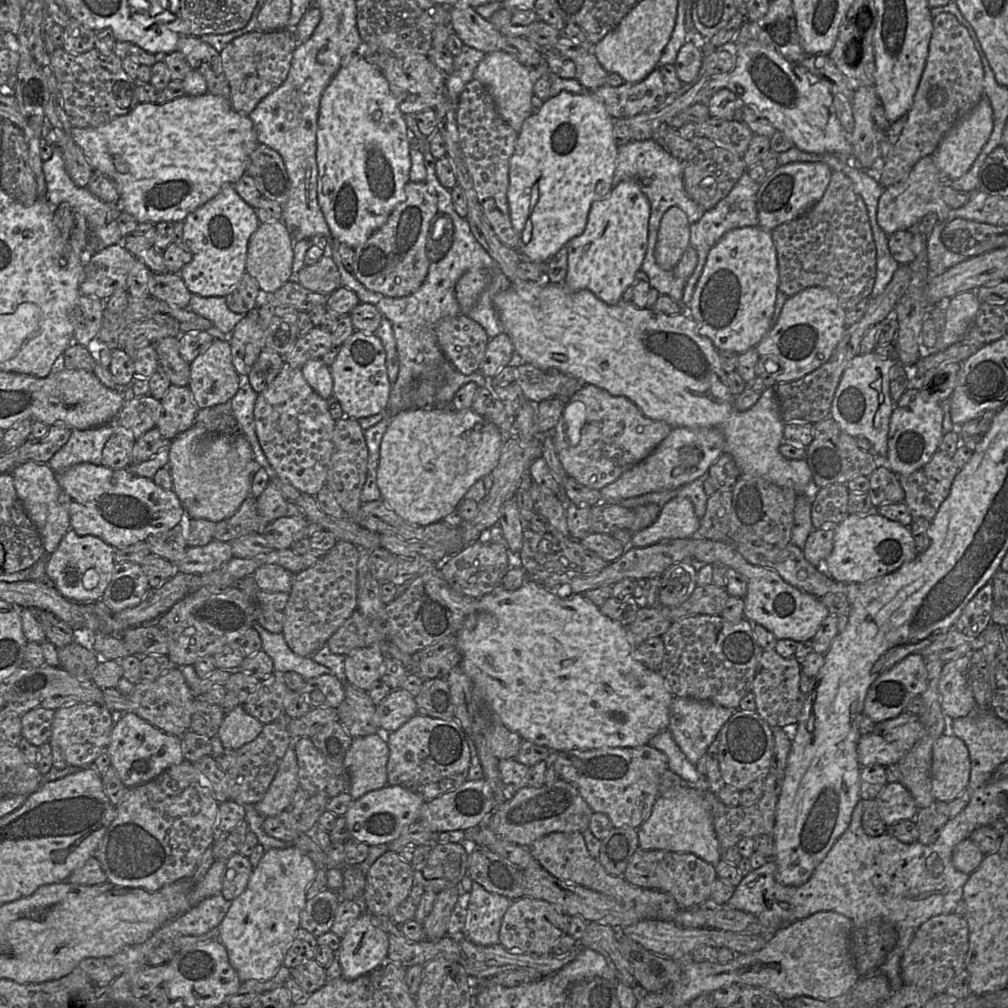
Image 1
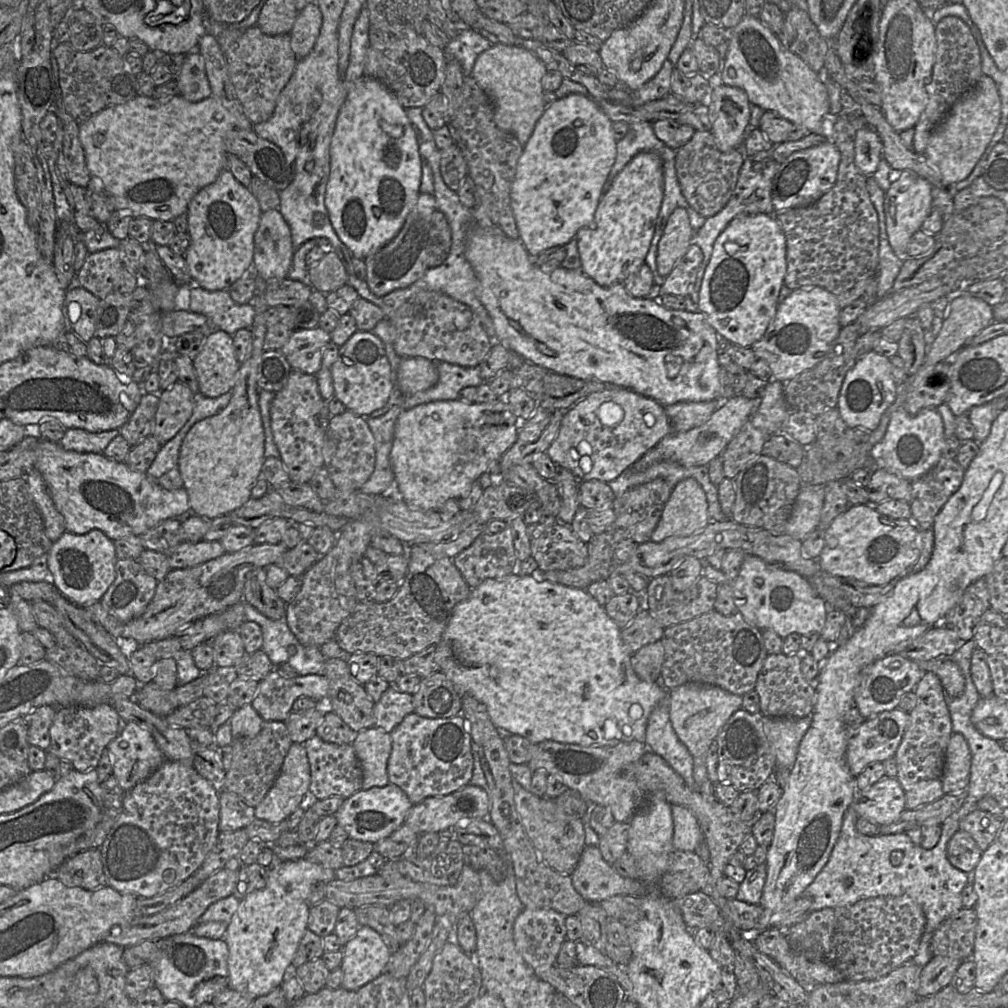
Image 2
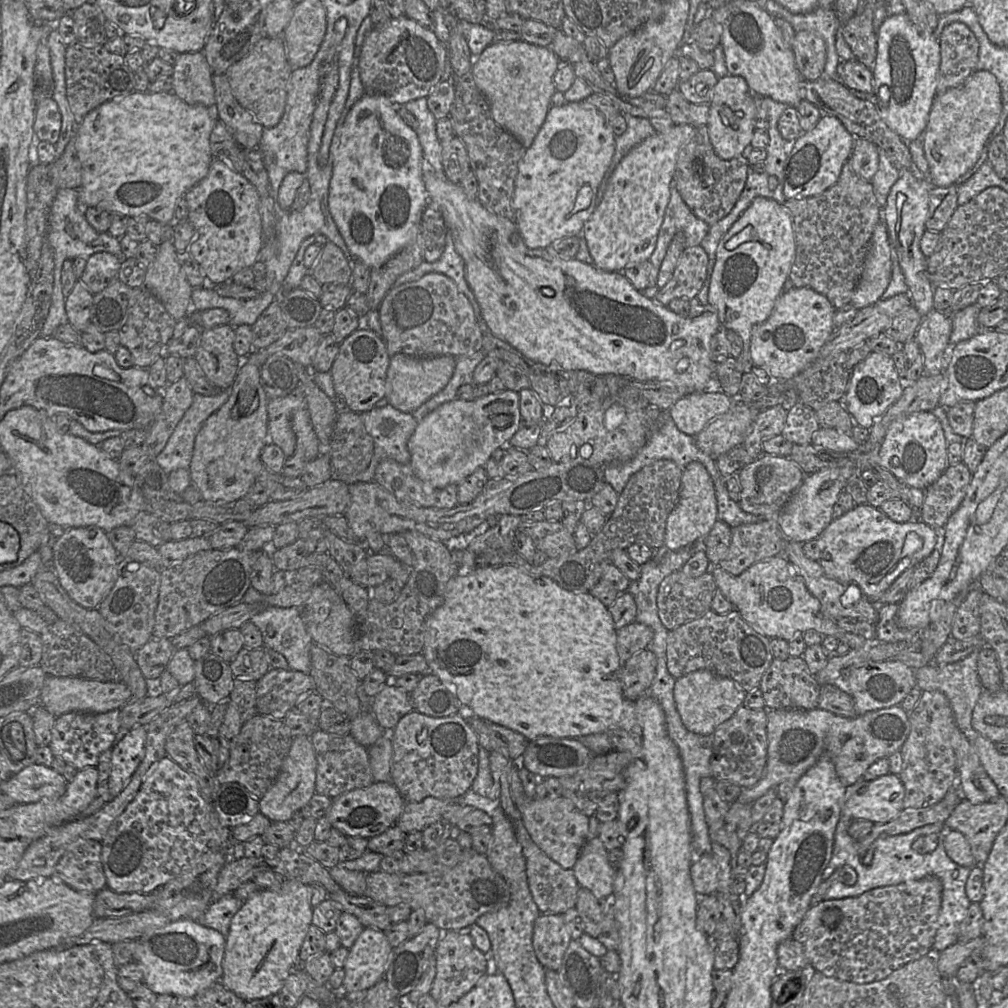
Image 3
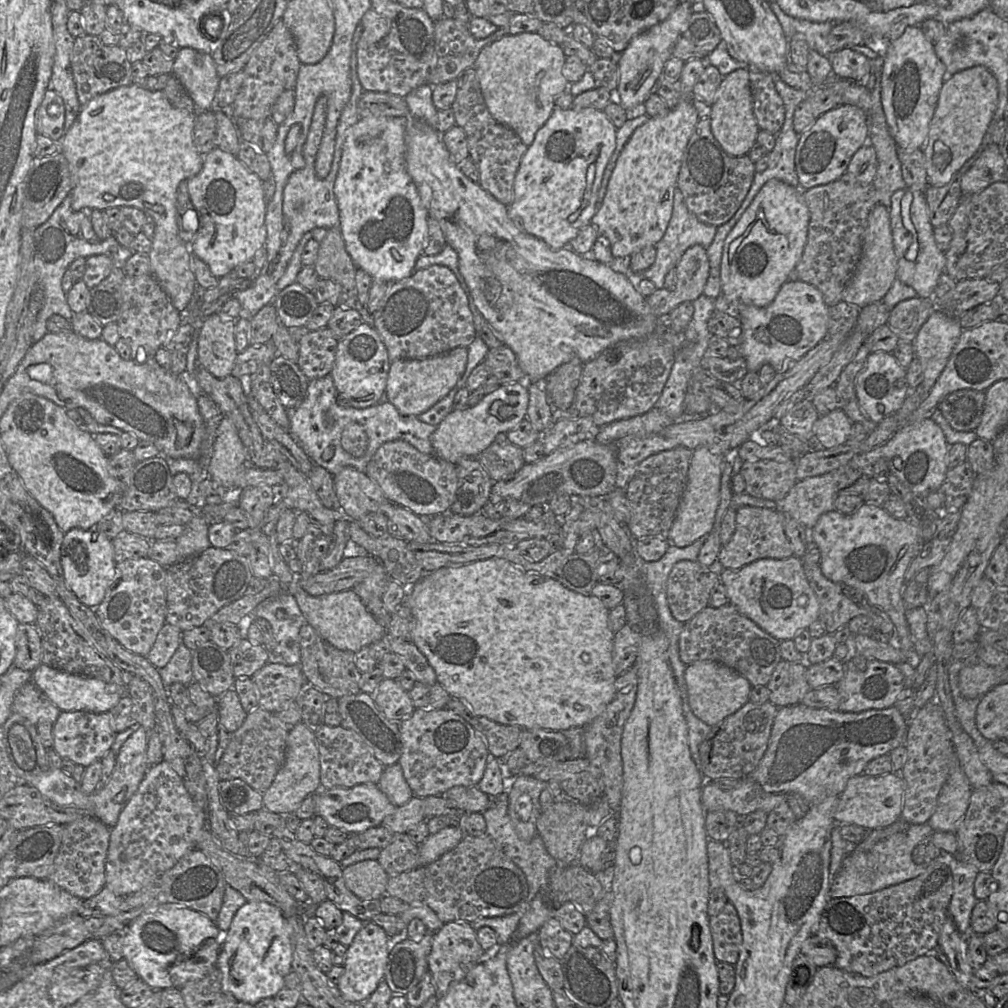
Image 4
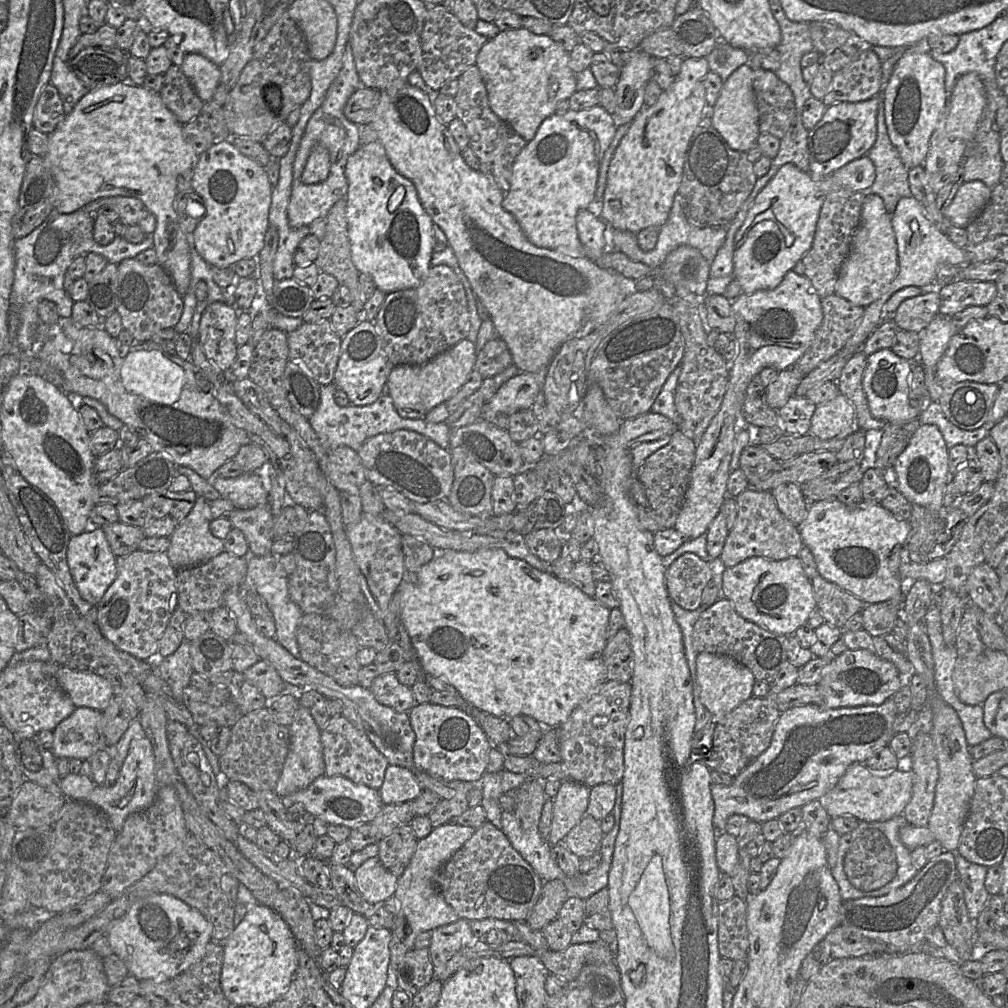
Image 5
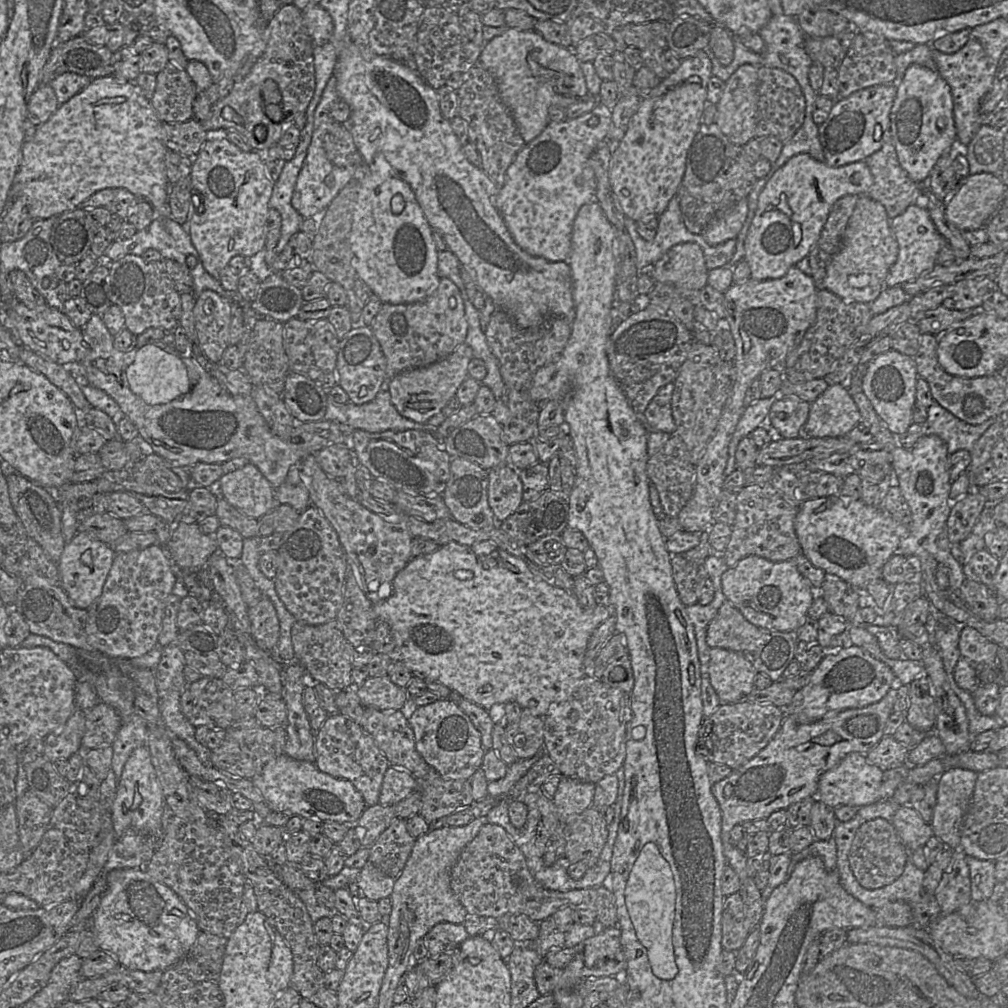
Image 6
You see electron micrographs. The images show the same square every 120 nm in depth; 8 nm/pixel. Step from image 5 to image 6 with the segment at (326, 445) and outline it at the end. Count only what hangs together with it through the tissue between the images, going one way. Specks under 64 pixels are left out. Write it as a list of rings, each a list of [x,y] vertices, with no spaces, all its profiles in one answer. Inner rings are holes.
[[[380,390],[372,401],[361,405],[350,401],[344,404],[335,403],[331,397],[327,396],[326,413],[323,419],[337,422],[348,438],[349,445],[351,434],[356,429],[370,433],[409,429],[433,432],[433,429],[436,429],[427,423],[417,423],[400,415],[391,402],[390,392],[384,390]]]

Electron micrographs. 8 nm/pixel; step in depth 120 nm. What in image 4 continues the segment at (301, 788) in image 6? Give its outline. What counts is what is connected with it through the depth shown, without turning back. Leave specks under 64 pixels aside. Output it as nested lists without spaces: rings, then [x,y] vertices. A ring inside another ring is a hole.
[[[375,783],[330,789],[325,789],[320,785],[313,795],[315,813],[322,816],[329,825],[340,828],[348,834],[357,834],[381,825],[383,819],[392,814],[396,808]]]

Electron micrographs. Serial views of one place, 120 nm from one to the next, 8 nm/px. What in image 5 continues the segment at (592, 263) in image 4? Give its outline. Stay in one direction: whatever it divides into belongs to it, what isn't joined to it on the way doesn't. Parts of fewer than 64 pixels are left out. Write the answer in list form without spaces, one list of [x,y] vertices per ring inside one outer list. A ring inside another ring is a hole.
[[[406,82],[402,86],[388,86],[381,90],[380,99],[375,108],[372,120],[368,124],[360,126],[360,146],[371,142],[380,142],[385,148],[386,156],[396,171],[411,180],[415,185],[423,207],[432,218],[432,221],[445,233],[448,239],[448,245],[453,249],[460,268],[466,275],[469,283],[471,283],[476,299],[482,302],[482,304],[487,308],[489,318],[495,327],[496,336],[506,343],[512,355],[513,363],[520,372],[545,372],[546,377],[547,367],[553,360],[560,346],[565,341],[572,337],[581,338],[591,333],[598,326],[606,322],[610,314],[625,299],[626,296],[621,291],[620,284],[618,282],[618,273],[599,267],[589,258],[571,257],[556,249],[537,247],[527,239],[517,220],[507,212],[502,205],[505,193],[485,174],[471,169],[466,164],[462,156],[462,151],[459,149],[452,134],[448,130],[448,126],[442,123],[438,118],[432,103],[432,98],[421,89]]]

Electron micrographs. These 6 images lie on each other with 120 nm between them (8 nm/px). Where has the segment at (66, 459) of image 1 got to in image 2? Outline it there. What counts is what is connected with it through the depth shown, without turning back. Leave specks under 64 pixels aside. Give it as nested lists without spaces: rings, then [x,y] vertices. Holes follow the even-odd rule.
[[[66,429],[59,441],[67,451],[102,454],[111,440],[119,435],[119,429],[91,433],[84,429]]]

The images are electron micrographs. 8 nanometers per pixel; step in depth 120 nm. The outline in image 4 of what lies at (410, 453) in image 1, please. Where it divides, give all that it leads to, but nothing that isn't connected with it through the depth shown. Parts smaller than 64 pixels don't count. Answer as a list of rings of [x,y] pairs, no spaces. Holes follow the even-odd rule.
[[[525,381],[502,384],[485,395],[475,406],[462,410],[453,409],[436,426],[431,435],[434,455],[456,464],[461,458],[476,458],[488,448],[499,433],[508,433],[526,418],[529,392]]]

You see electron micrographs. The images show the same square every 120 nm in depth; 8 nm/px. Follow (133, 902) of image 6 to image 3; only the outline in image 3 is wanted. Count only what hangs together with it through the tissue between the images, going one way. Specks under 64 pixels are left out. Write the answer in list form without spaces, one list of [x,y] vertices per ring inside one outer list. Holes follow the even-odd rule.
[[[191,919],[172,921],[163,927],[146,931],[136,941],[135,961],[140,963],[144,972],[144,983],[154,993],[168,994],[187,998],[195,998],[217,981],[223,975],[226,937],[219,931],[205,927],[200,922]]]

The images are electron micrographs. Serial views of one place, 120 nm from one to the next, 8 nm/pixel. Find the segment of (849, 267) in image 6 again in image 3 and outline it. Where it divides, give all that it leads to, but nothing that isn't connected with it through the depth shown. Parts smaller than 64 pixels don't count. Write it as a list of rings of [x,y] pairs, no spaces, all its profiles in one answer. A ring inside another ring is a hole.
[[[885,219],[874,228],[863,271],[850,303],[857,309],[881,299],[892,274],[891,249]]]

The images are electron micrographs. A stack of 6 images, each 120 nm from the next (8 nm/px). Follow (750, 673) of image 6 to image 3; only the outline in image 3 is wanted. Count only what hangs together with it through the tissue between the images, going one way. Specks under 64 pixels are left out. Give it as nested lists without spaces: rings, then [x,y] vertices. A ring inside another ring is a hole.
[[[706,669],[690,672],[676,680],[674,700],[685,728],[699,735],[712,735],[743,704],[747,692],[734,680]]]

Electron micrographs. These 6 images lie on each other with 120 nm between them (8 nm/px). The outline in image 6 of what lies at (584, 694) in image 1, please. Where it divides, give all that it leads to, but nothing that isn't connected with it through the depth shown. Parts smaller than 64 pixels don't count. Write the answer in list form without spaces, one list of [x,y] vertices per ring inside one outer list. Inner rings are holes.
[[[481,541],[473,545],[449,542],[439,546],[432,553],[411,558],[408,564],[396,574],[392,585],[392,594],[387,599],[373,604],[373,609],[378,620],[386,621],[392,628],[396,647],[391,654],[395,655],[395,660],[403,661],[413,674],[419,675],[423,679],[432,679],[442,683],[453,692],[480,705],[487,711],[494,704],[515,702],[522,709],[529,709],[532,715],[544,717],[550,707],[565,701],[586,675],[584,657],[590,636],[611,615],[611,608],[600,604],[597,604],[593,609],[583,609],[572,592],[552,585],[535,575],[524,560],[511,555],[491,541]]]

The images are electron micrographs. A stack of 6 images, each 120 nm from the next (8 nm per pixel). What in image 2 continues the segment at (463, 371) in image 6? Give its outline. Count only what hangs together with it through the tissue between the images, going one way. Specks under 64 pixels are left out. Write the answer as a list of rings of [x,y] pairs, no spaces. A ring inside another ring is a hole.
[[[422,357],[402,358],[397,371],[397,383],[404,395],[427,390],[437,384],[436,363]]]

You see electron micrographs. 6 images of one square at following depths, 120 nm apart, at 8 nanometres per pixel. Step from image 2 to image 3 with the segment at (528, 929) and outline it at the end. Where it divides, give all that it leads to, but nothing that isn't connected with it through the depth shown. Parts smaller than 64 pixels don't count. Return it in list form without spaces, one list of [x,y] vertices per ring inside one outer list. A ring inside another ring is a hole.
[[[541,914],[535,920],[533,948],[545,969],[559,969],[571,940],[562,915]]]

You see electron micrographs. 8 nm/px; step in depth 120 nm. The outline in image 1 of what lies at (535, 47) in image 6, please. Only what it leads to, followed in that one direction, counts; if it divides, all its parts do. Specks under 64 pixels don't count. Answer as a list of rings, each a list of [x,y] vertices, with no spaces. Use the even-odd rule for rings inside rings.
[[[501,50],[487,54],[476,67],[473,77],[486,87],[501,118],[519,133],[523,122],[533,114],[533,88],[537,81],[535,69],[522,65],[512,55]]]

